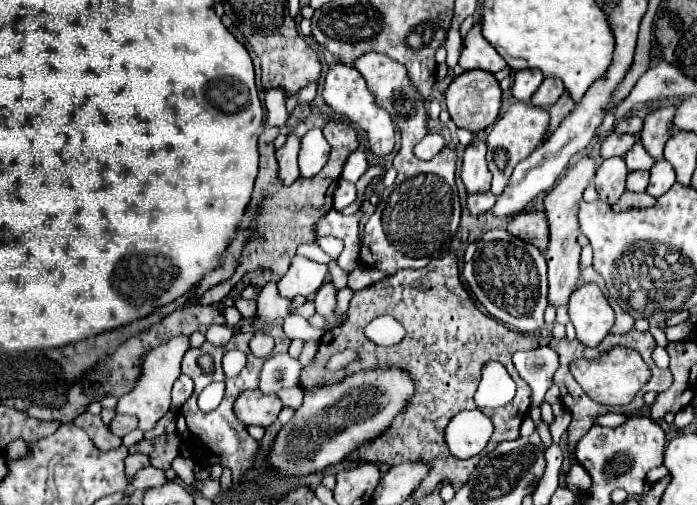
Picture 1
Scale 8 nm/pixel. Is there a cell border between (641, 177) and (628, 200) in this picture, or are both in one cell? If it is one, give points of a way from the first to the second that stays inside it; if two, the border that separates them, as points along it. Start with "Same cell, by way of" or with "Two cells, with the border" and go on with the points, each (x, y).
Two cells, with the border (626, 191), (635, 193), (646, 192)

